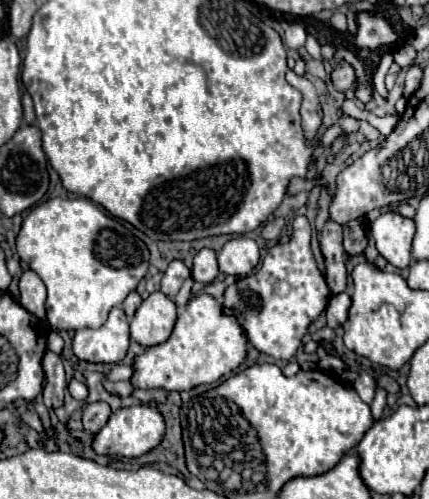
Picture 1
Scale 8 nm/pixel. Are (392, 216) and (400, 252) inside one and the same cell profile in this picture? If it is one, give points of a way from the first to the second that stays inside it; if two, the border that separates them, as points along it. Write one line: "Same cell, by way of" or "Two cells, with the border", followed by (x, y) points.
Same cell, by way of (394, 233)

